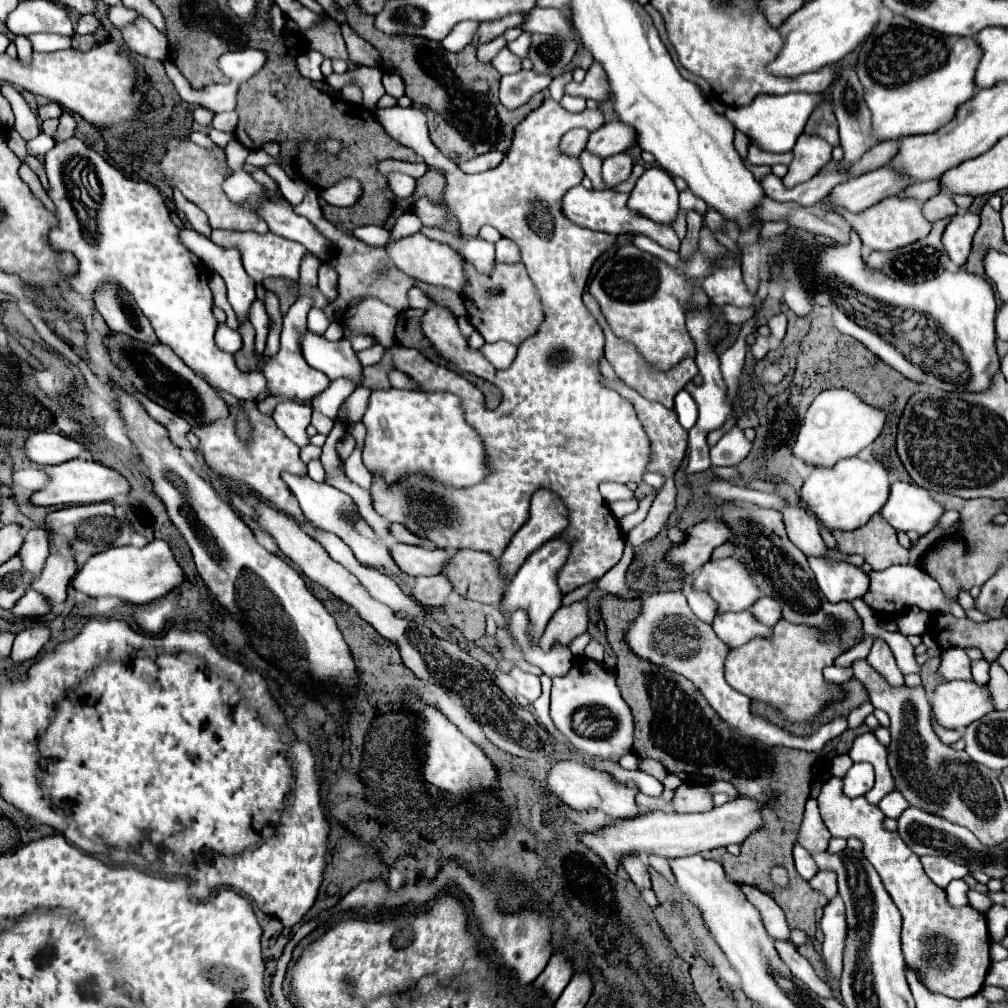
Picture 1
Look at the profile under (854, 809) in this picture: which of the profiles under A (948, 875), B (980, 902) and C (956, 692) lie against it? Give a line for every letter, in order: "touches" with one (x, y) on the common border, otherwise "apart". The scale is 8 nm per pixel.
A: touches (927, 875)
B: touches (977, 909)
C: apart

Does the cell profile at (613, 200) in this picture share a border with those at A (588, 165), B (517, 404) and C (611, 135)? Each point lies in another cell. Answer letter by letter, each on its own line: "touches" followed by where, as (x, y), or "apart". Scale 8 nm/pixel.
A: touches (600, 189)
B: touches (563, 212)
C: apart

